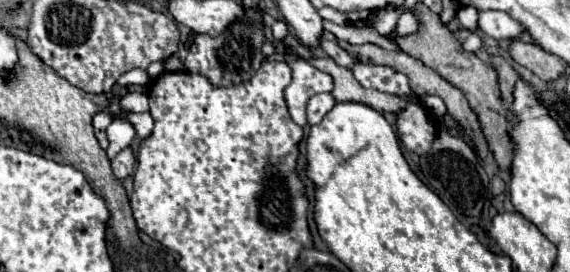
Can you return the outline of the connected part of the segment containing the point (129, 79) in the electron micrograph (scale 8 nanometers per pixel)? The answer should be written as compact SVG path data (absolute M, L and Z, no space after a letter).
M132 69L128 73L124 73L117 80L117 83L124 87L126 85L146 85L150 81L150 77L146 75L144 69Z

